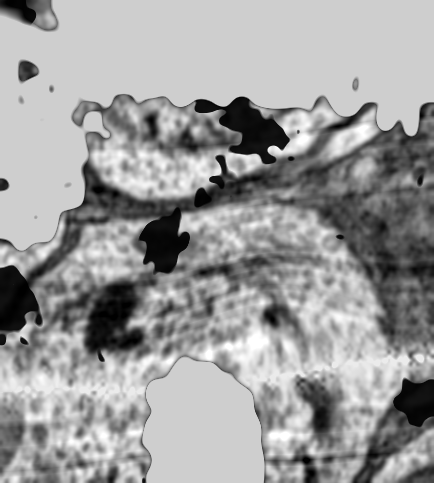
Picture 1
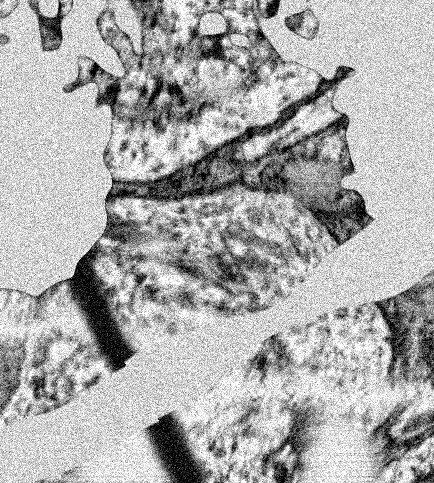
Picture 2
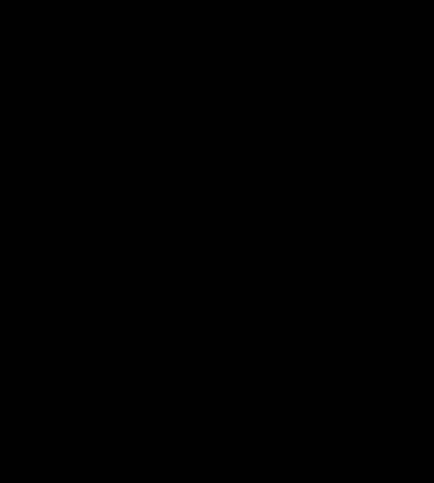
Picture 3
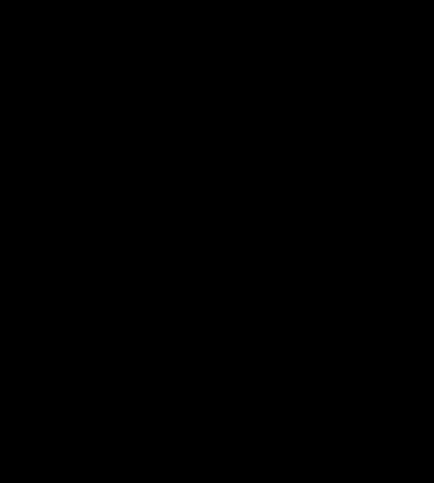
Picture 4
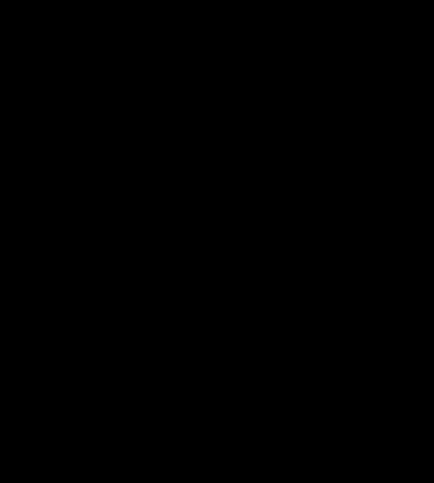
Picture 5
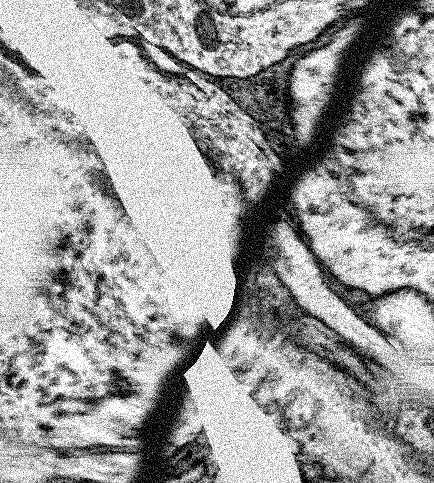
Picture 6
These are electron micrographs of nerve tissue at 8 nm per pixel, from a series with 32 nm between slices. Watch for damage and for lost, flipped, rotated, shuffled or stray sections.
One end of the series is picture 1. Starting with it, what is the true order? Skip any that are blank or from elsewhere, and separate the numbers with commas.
1, 2, 6

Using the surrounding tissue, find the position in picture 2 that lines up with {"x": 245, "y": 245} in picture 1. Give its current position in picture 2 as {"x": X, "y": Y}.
{"x": 217, "y": 242}

